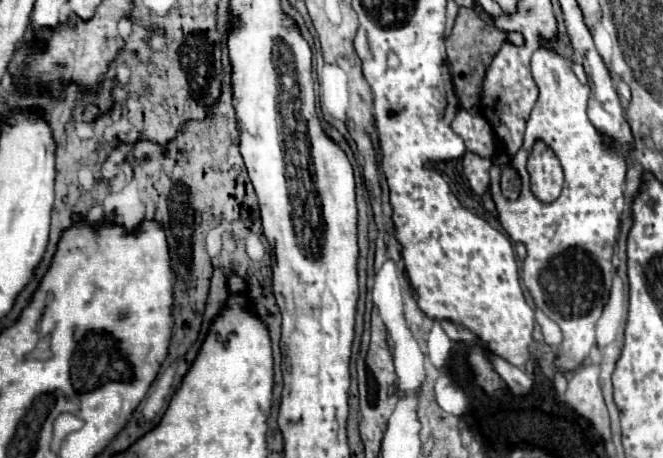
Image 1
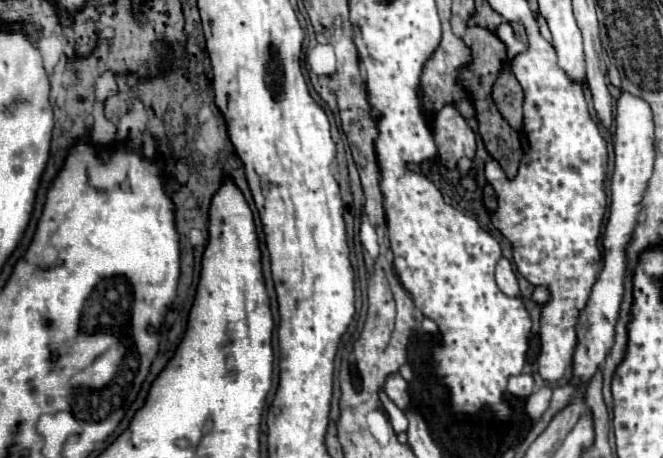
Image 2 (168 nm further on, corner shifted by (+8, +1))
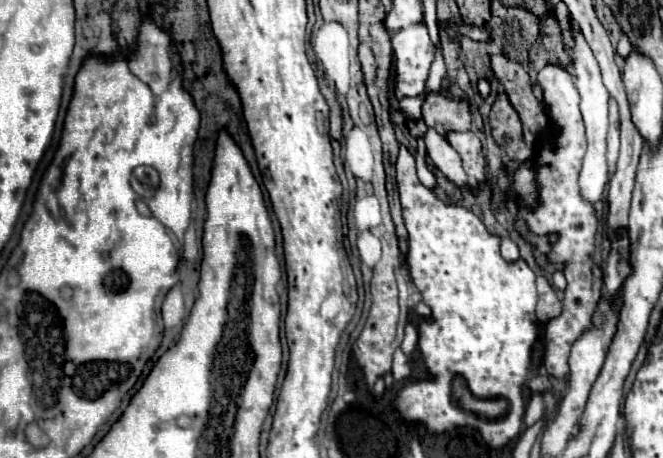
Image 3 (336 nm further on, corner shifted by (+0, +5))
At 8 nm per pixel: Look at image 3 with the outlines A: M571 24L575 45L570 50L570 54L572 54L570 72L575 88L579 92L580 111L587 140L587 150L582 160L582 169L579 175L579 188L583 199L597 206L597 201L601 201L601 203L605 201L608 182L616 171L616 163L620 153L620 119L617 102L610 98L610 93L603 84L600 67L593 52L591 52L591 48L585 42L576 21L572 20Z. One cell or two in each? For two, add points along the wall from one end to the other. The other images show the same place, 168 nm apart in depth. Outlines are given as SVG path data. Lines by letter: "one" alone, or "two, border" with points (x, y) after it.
A: two, border (610, 98), (607, 104), (607, 132), (605, 138), (607, 174), (610, 177)

